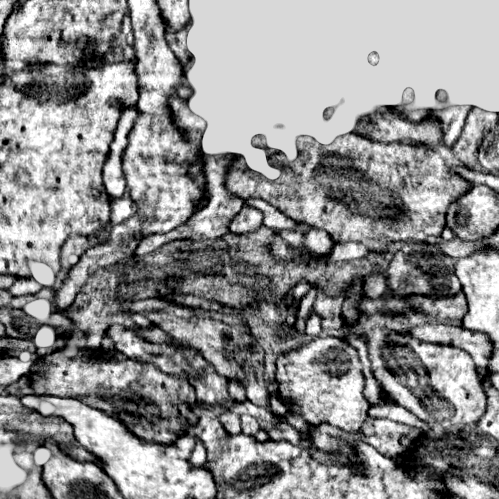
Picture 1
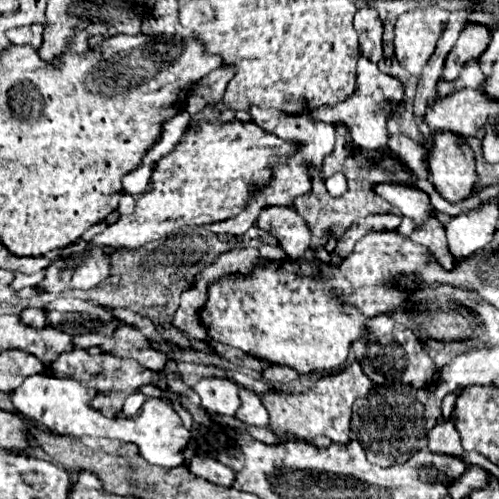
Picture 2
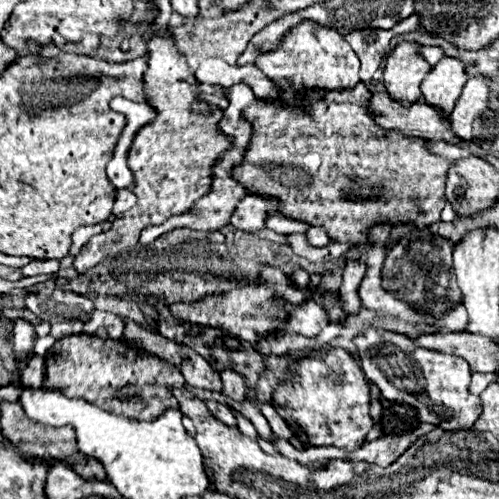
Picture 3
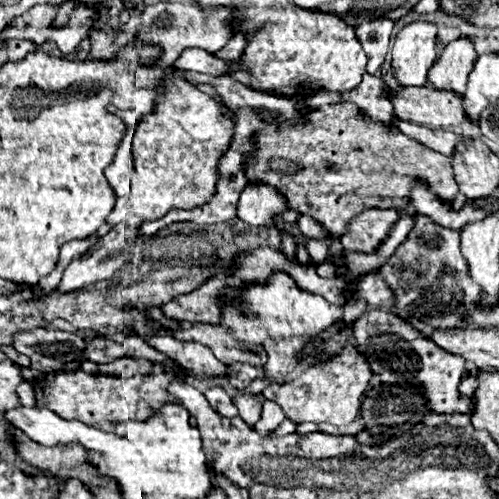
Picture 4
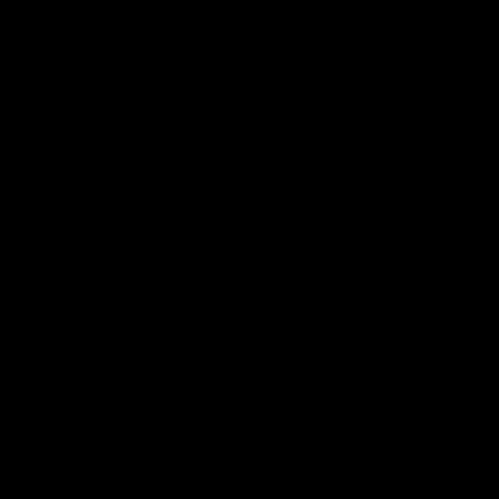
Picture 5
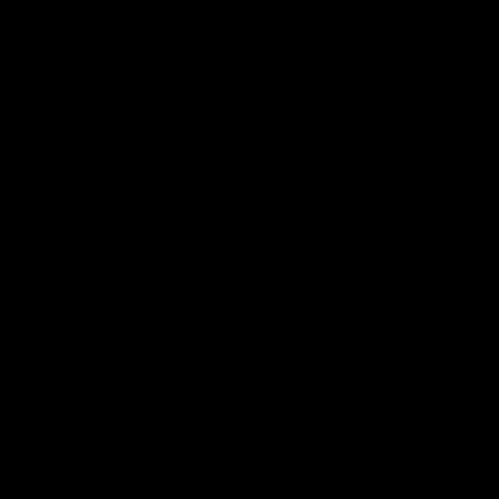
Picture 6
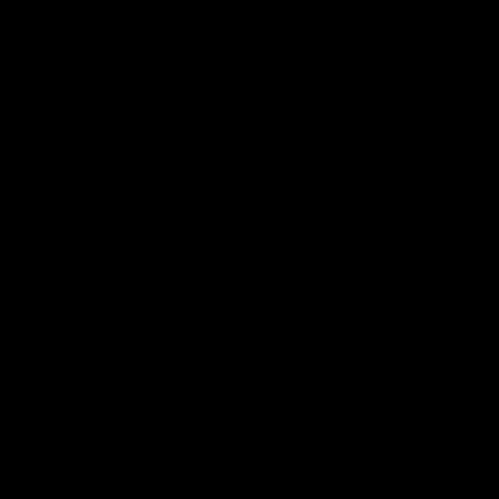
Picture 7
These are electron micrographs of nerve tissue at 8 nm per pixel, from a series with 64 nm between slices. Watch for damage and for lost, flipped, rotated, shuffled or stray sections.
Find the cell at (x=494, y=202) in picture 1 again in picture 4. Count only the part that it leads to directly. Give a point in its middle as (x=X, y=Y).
(x=478, y=169)

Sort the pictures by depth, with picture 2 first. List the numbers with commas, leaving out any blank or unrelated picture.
2, 4, 3, 1

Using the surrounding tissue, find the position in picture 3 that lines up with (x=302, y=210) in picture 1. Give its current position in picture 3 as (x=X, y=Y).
(x=300, y=210)

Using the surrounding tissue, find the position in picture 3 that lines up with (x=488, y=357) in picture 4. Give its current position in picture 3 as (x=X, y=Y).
(x=487, y=362)

